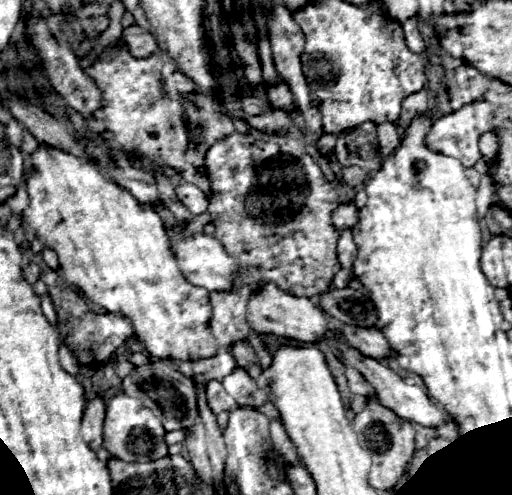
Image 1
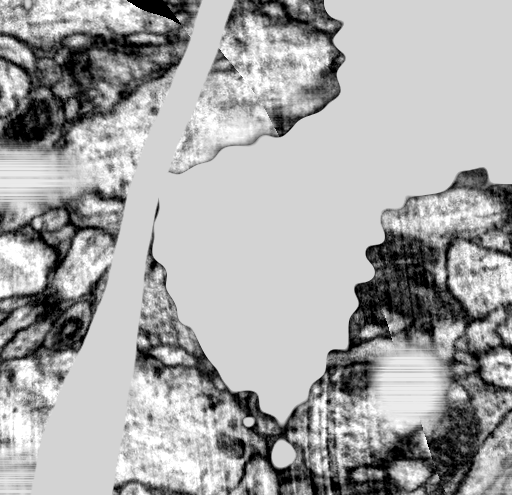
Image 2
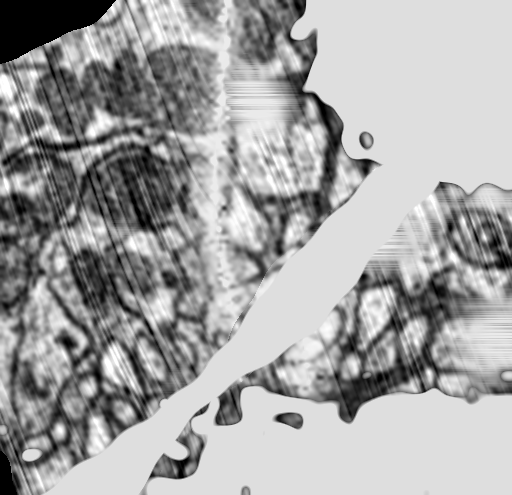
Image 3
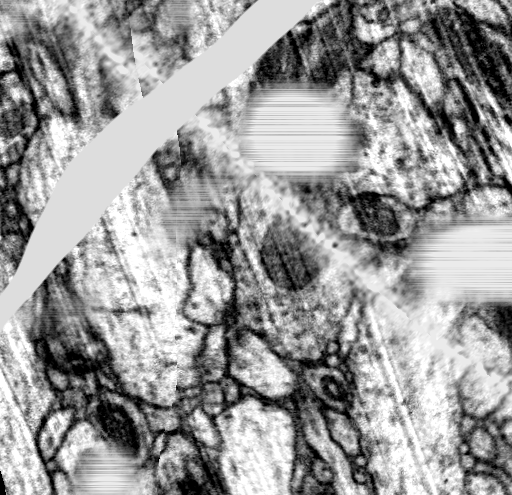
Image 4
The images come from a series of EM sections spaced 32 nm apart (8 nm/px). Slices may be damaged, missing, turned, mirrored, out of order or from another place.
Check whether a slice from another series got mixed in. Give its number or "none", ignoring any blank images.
3

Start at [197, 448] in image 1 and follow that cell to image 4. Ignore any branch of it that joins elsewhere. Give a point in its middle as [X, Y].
[140, 494]

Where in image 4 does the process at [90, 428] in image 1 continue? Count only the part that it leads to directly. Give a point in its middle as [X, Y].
[51, 437]

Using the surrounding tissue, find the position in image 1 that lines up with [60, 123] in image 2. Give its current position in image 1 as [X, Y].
[151, 365]

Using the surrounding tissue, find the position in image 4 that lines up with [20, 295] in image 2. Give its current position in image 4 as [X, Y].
[292, 436]

